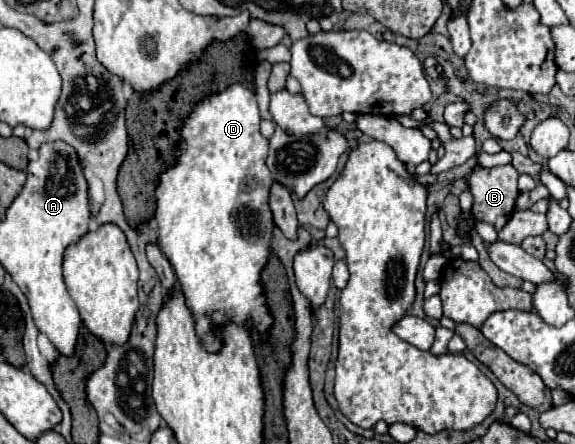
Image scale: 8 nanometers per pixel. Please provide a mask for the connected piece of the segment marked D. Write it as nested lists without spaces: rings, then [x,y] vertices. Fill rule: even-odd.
[[[232,84],[222,92],[208,94],[184,120],[180,142],[174,148],[174,164],[160,174],[156,188],[154,216],[158,222],[160,246],[176,270],[176,280],[186,296],[186,304],[196,318],[196,332],[210,352],[220,348],[220,342],[212,334],[212,324],[222,324],[224,320],[244,324],[252,318],[258,332],[268,332],[272,326],[272,316],[268,314],[260,286],[260,270],[266,266],[272,236],[272,212],[268,208],[272,176],[266,166],[268,138],[272,132],[274,124],[270,120],[262,120],[260,126],[254,92],[242,84]]]

